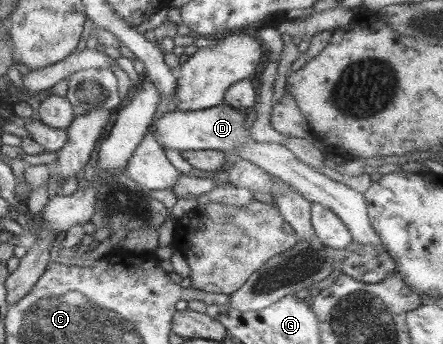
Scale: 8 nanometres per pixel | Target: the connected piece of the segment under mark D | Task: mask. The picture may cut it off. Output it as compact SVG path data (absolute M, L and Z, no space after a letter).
M221 104L214 108L199 111L180 112L171 110L165 116L155 119L149 126L153 137L164 149L179 151L211 149L226 153L231 160L242 159L259 166L265 173L291 185L310 203L317 203L333 211L351 232L352 240L359 245L373 246L384 250L379 235L371 226L364 194L340 182L320 174L315 168L300 162L285 146L273 143L256 142L251 139L250 126L246 125L246 112L234 110Z

